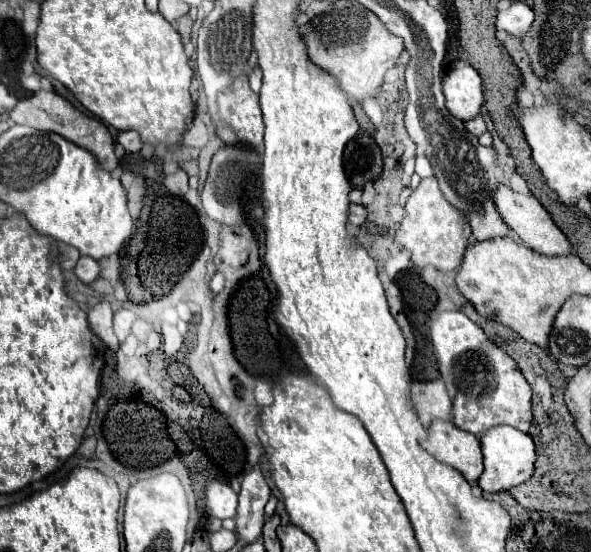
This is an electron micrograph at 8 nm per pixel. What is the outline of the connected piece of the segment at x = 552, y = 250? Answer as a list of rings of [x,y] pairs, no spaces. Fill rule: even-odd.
[[[500,184],[498,190],[496,190],[496,206],[498,206],[498,212],[502,216],[502,220],[510,226],[510,230],[514,230],[516,238],[532,248],[534,252],[538,254],[544,254],[544,256],[566,256],[570,252],[574,252],[572,244],[568,242],[568,238],[564,236],[564,232],[554,224],[552,216],[546,212],[546,208],[534,198],[534,196],[526,196],[526,194],[516,194],[512,192],[508,186]]]

